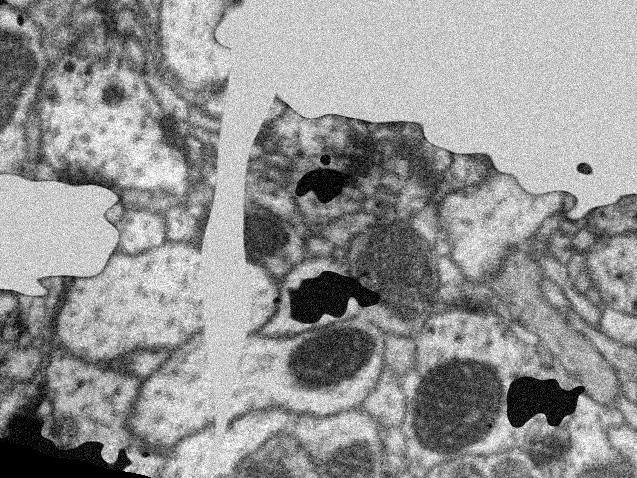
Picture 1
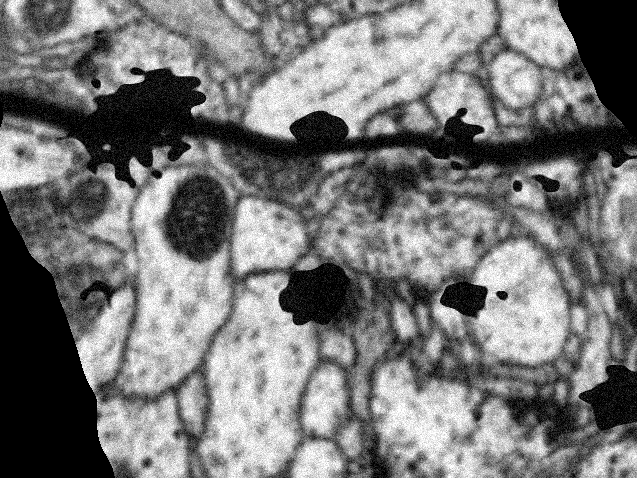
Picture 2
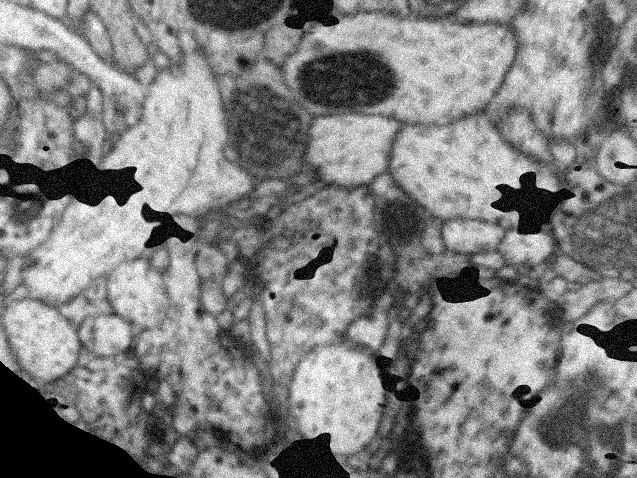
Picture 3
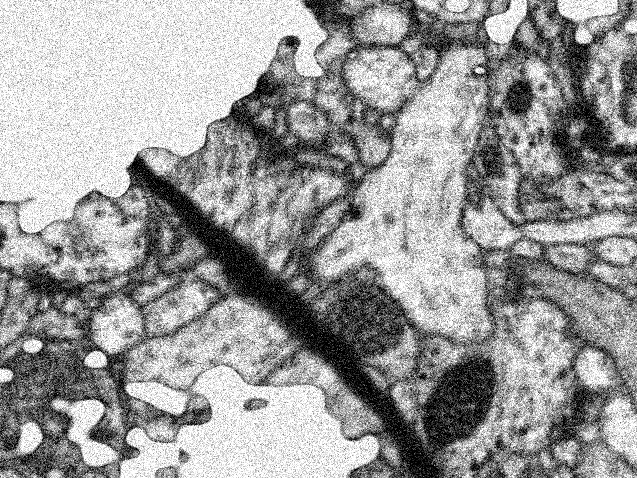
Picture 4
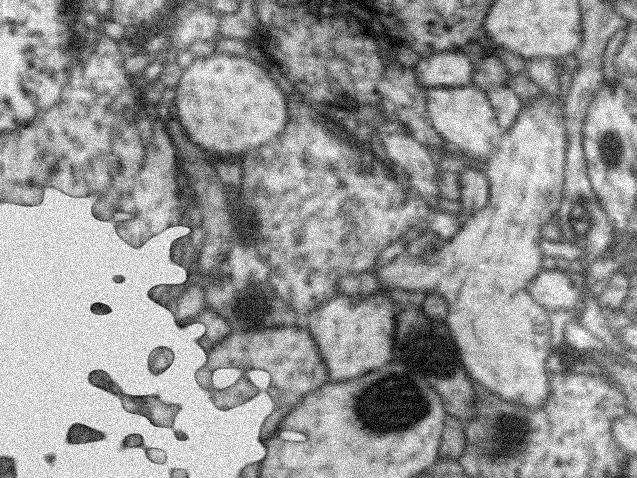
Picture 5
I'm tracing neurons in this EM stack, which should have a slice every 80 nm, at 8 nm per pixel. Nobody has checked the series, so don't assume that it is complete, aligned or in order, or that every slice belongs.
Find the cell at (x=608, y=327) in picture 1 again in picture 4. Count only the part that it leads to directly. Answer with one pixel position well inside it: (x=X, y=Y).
(x=621, y=250)

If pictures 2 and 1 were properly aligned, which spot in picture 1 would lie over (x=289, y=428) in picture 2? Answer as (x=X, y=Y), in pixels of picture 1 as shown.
(x=120, y=261)

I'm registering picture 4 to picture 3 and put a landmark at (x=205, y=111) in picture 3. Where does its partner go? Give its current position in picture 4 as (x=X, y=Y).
(x=417, y=285)

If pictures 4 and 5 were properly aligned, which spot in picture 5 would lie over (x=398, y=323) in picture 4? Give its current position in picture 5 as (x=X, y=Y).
(x=455, y=359)

